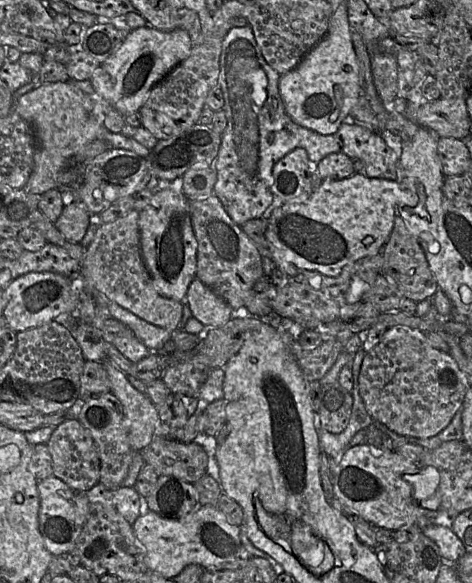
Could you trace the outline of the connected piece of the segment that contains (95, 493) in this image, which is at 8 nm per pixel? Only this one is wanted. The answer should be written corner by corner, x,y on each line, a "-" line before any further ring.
98,483
86,492
86,496
89,503
112,505
130,525
140,516
141,499
134,487
109,489

